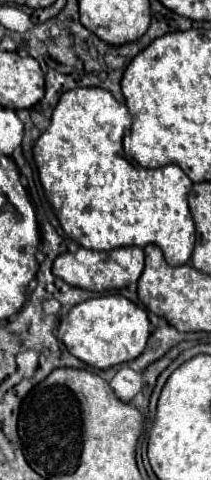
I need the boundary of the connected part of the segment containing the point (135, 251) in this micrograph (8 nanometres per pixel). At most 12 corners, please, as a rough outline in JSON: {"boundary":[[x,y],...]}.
{"boundary":[[137,246],[79,248],[55,276],[91,292],[125,288],[143,272]]}

